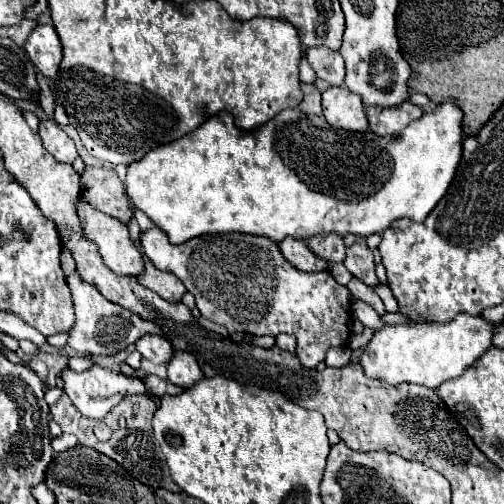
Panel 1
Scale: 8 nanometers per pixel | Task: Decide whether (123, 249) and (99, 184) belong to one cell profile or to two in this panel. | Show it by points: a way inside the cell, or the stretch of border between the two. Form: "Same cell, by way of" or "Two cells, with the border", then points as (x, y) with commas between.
Two cells, with the border (81, 198), (84, 198), (94, 209), (103, 211), (114, 219), (119, 219), (120, 223), (127, 226)

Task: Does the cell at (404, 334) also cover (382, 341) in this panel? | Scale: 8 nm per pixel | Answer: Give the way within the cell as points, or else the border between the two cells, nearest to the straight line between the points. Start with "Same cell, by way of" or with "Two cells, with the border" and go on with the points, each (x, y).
Same cell, by way of (393, 336)

